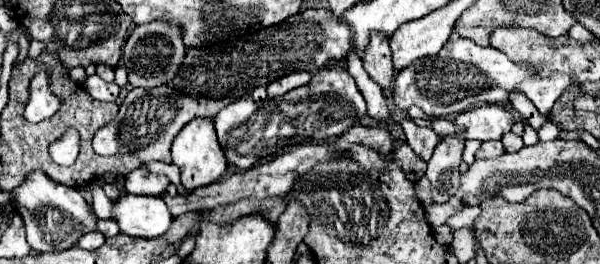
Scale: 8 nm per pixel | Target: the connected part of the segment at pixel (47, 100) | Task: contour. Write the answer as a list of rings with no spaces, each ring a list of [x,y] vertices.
[[[38,72],[30,83],[30,97],[27,103],[26,120],[38,123],[52,117],[60,109],[60,97],[50,91],[50,72]]]

